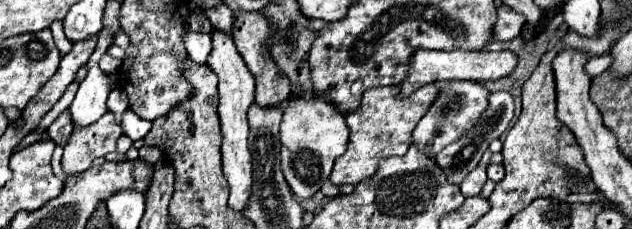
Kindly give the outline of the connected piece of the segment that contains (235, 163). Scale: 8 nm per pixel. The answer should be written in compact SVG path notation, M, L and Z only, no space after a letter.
M212 33L212 53L208 55L208 67L218 75L218 113L222 123L222 167L224 177L230 185L230 199L228 207L232 211L242 211L250 197L252 185L252 157L248 151L248 121L246 113L254 103L254 77L248 71L246 63L242 61L240 53L232 37L224 37L224 33Z

